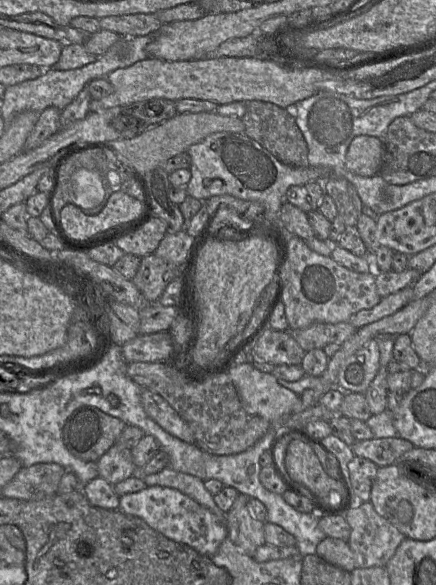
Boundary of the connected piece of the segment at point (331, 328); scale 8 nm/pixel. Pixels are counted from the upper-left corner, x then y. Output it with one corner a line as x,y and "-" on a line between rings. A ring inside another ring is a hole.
349,322
313,323
307,328
290,329
288,331
301,348
307,352
312,349
323,349
327,344
342,345
356,331

